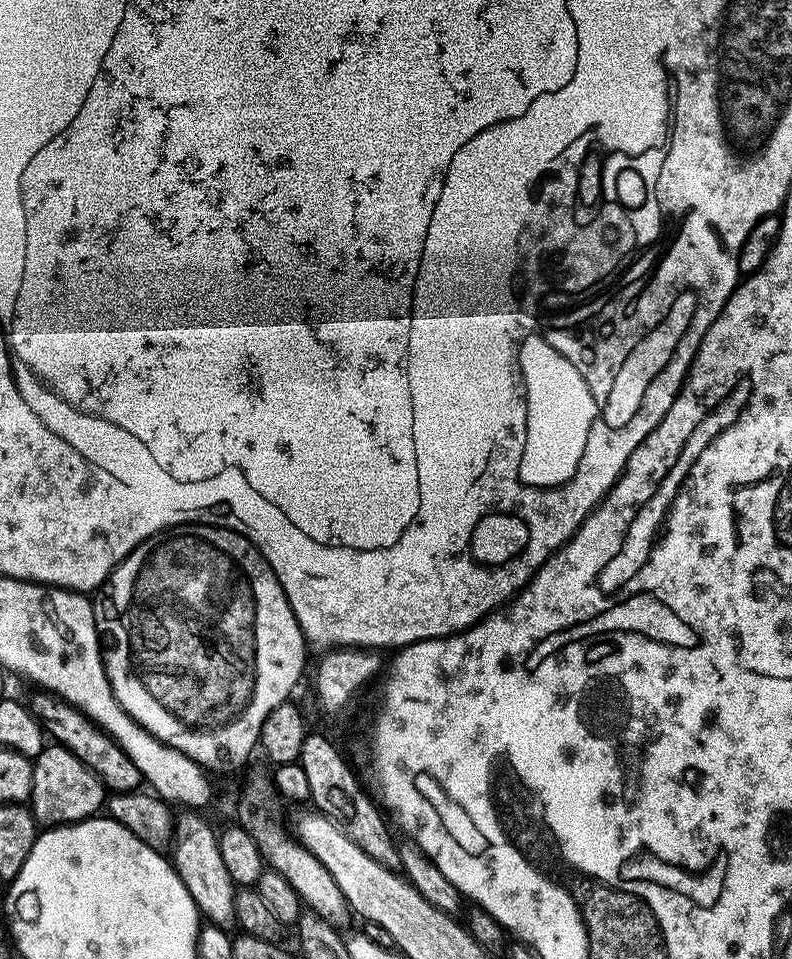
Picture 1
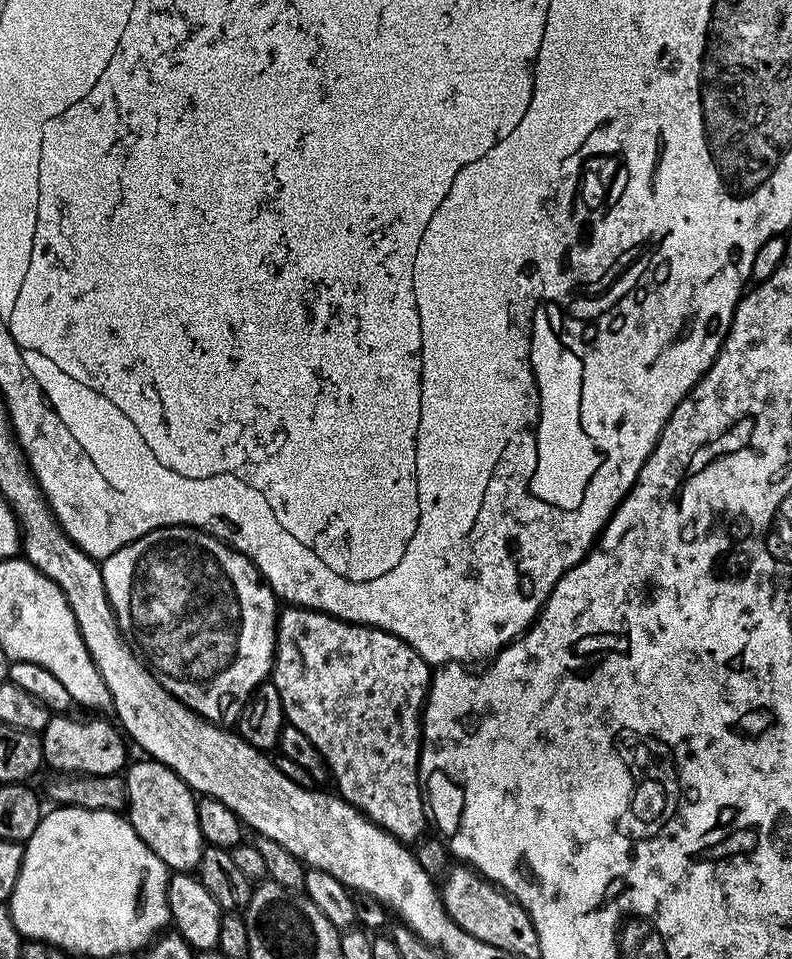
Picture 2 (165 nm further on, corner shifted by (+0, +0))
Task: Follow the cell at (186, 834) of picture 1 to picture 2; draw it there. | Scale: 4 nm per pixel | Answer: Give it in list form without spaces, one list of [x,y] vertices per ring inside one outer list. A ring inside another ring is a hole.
[[[151,758],[129,763],[124,781],[128,787],[126,819],[146,846],[173,873],[199,869],[206,841],[198,824],[197,797],[174,770]]]

